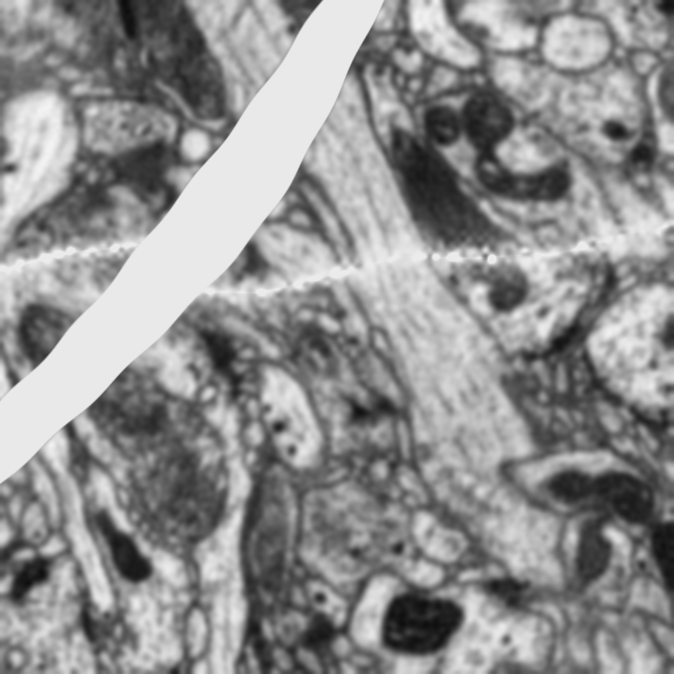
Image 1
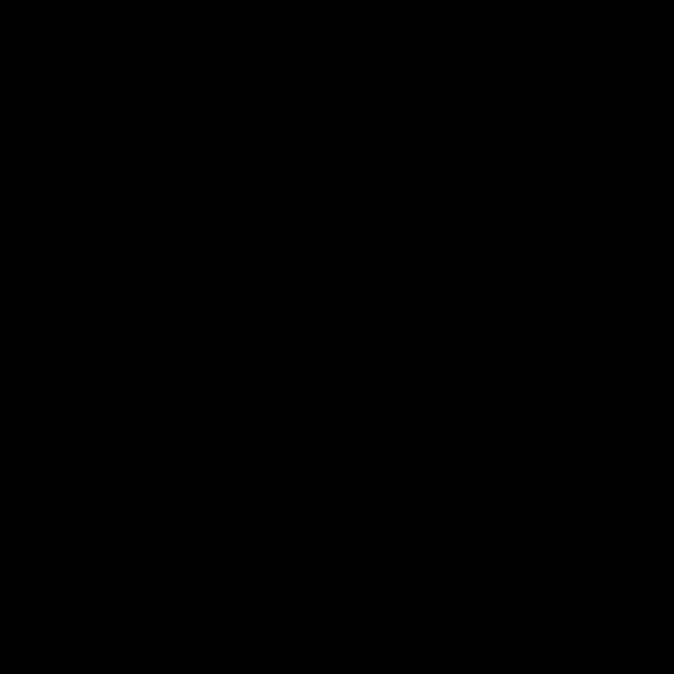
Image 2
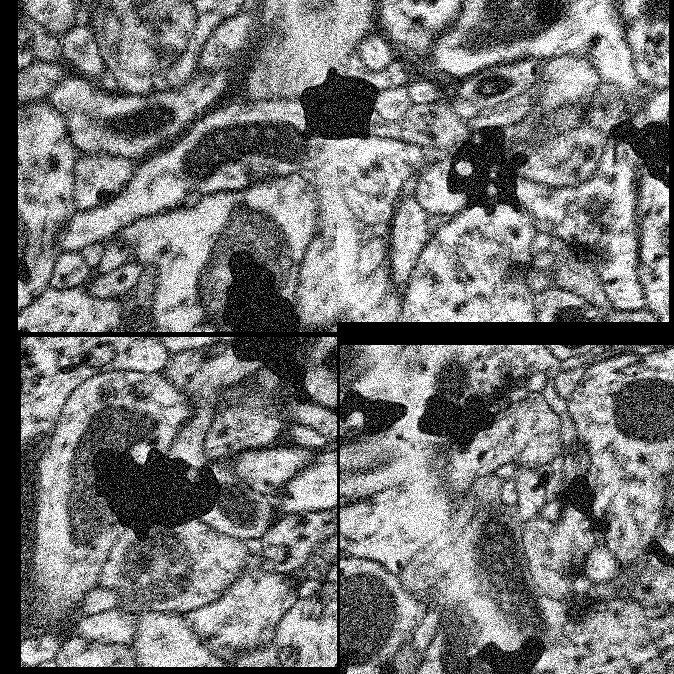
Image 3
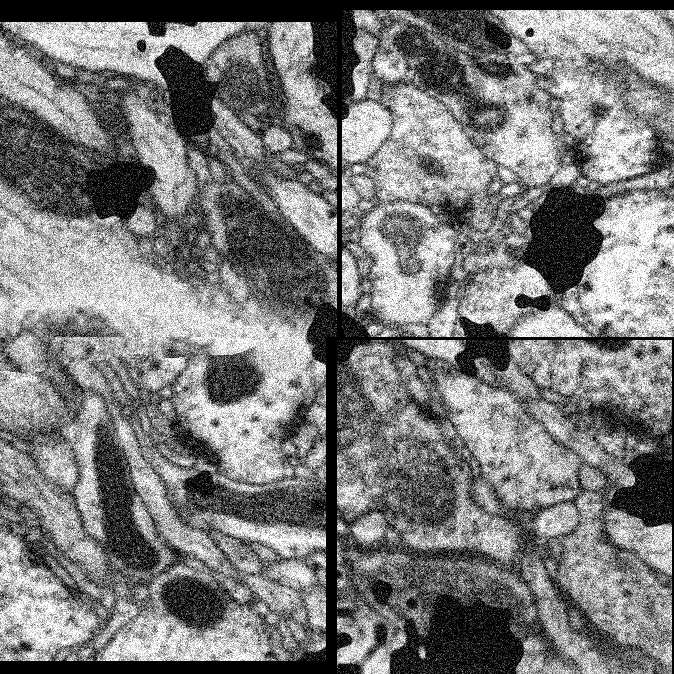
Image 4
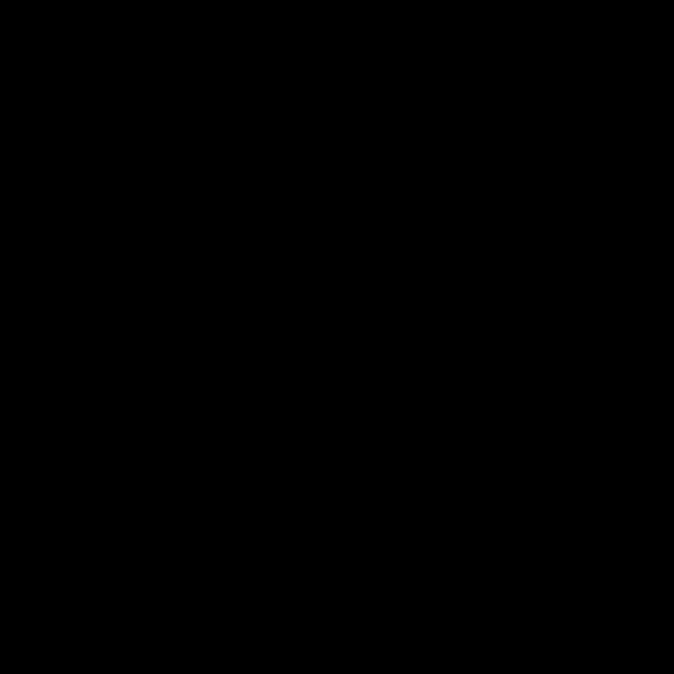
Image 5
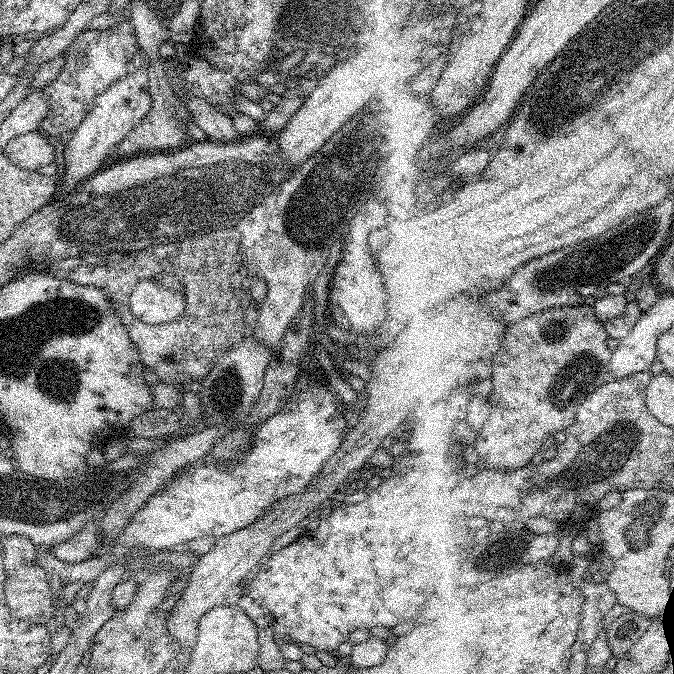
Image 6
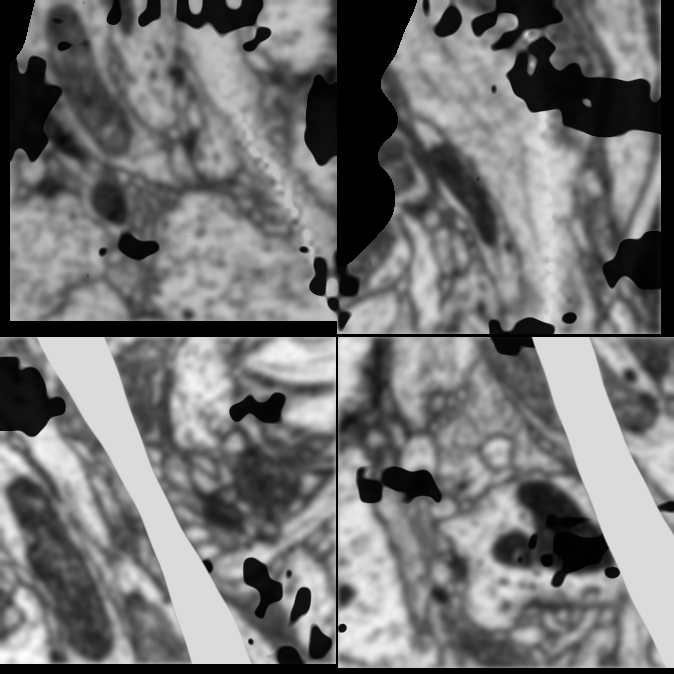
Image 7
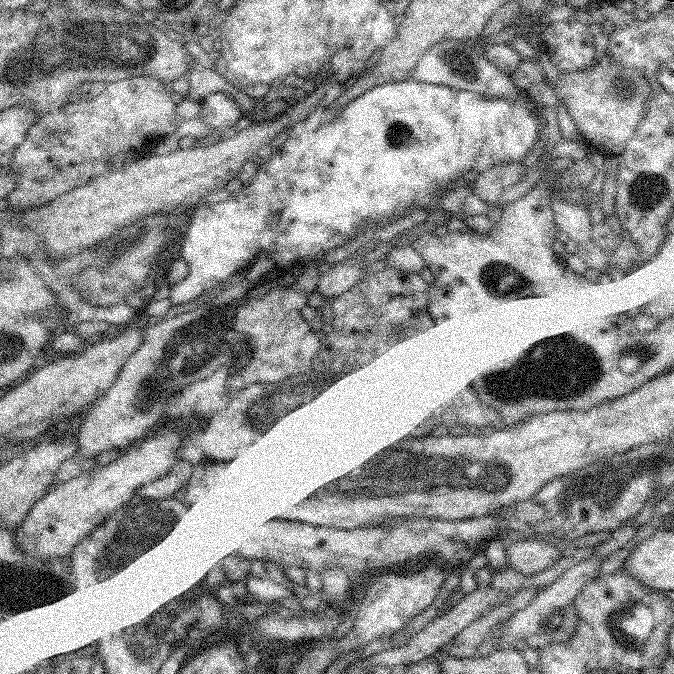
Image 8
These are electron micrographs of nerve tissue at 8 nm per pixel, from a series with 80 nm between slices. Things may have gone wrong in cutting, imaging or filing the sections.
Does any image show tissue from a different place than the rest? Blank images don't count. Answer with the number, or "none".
3

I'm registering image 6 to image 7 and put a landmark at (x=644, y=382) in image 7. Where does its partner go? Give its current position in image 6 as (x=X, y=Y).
(x=75, y=192)

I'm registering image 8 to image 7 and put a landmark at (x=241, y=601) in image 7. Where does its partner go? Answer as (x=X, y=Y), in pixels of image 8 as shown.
(x=351, y=540)

